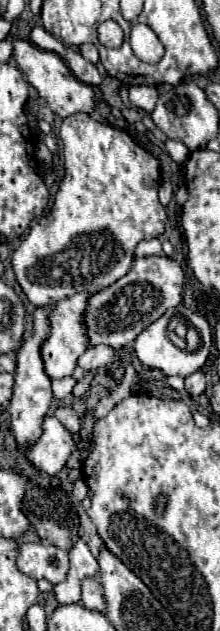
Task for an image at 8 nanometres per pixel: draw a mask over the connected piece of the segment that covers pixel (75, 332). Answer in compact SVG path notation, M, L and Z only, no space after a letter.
M79 292L55 304L55 316L51 316L51 332L47 336L47 364L45 364L47 376L51 376L51 380L73 374L77 358L89 348L85 314L87 314L87 300L91 296L93 296L91 292Z

